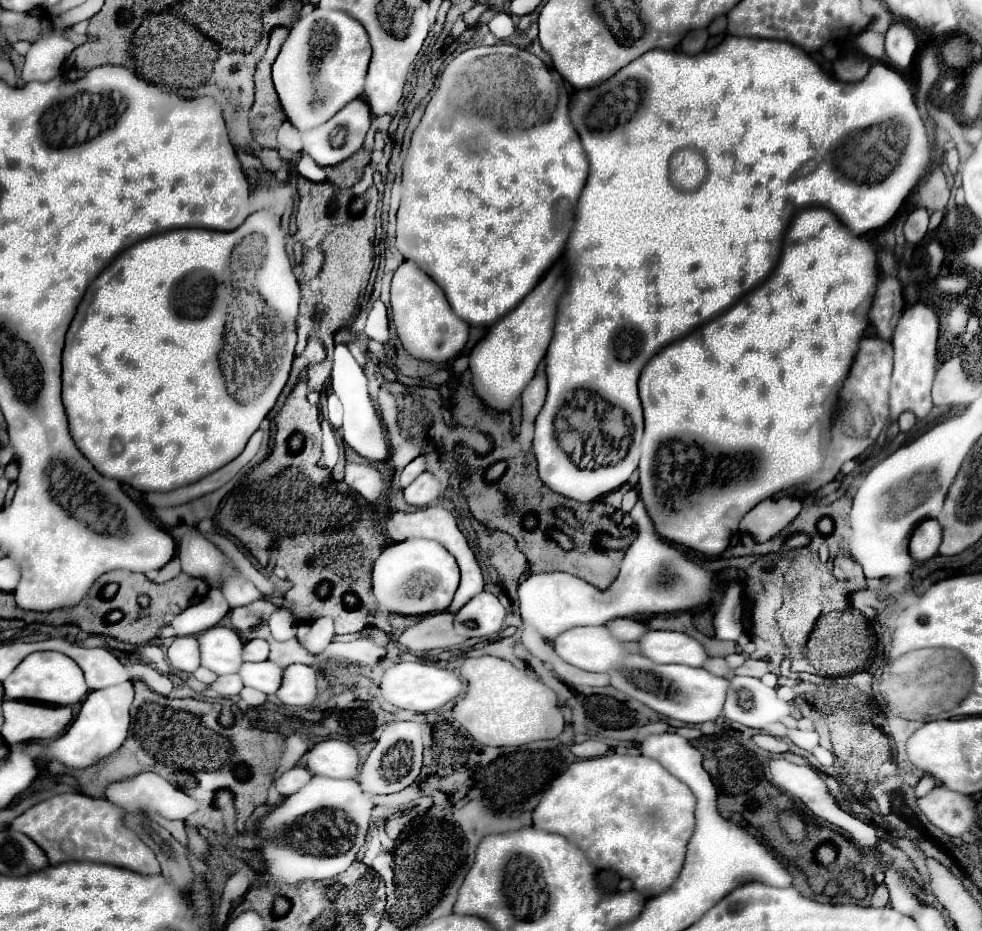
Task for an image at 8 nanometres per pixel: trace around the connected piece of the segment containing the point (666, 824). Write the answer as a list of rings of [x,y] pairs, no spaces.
[[[605,755],[597,759],[575,761],[563,771],[543,795],[533,813],[533,827],[549,833],[569,837],[599,869],[613,869],[621,877],[633,881],[633,889],[655,897],[665,893],[679,877],[687,843],[695,831],[695,805],[697,799],[691,789],[673,777],[661,763],[651,761],[645,755]]]

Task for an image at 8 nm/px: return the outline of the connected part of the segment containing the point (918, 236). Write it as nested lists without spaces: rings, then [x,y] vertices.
[[[917,207],[907,215],[903,235],[907,235],[909,243],[919,243],[923,239],[923,235],[927,233],[927,225],[929,225],[929,213],[925,209]]]

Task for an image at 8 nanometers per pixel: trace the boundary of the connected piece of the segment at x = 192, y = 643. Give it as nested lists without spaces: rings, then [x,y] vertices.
[[[175,637],[167,655],[177,671],[193,673],[199,667],[199,643],[195,637]]]

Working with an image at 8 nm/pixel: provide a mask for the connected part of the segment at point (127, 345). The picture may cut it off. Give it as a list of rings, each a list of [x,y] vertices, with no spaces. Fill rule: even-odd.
[[[257,211],[249,215],[239,229],[229,233],[209,229],[175,229],[153,235],[125,249],[89,285],[67,331],[63,353],[63,403],[77,447],[103,477],[119,479],[141,493],[163,493],[191,485],[193,481],[199,481],[233,461],[273,409],[289,379],[297,343],[295,321],[301,301],[301,289],[291,269],[291,261],[285,251],[285,237],[277,221],[279,217],[273,211]],[[249,235],[257,235],[259,253],[267,253],[267,263],[257,275],[257,291],[281,317],[289,347],[285,351],[285,361],[281,361],[281,377],[277,377],[281,385],[271,381],[257,401],[241,405],[229,397],[219,369],[219,349],[229,315],[229,299],[221,289],[227,285],[227,275],[231,275],[233,247]]]

